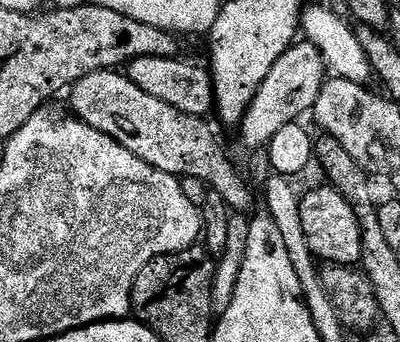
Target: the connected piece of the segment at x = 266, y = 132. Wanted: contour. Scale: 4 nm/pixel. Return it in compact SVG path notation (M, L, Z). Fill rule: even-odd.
M306 39L297 40L274 63L270 69L270 75L258 89L258 95L248 108L248 114L238 126L240 141L248 151L253 151L268 146L282 131L282 127L299 122L300 116L307 114L315 105L318 95L322 91L326 80L326 64L324 57L318 51L318 47L311 45Z

